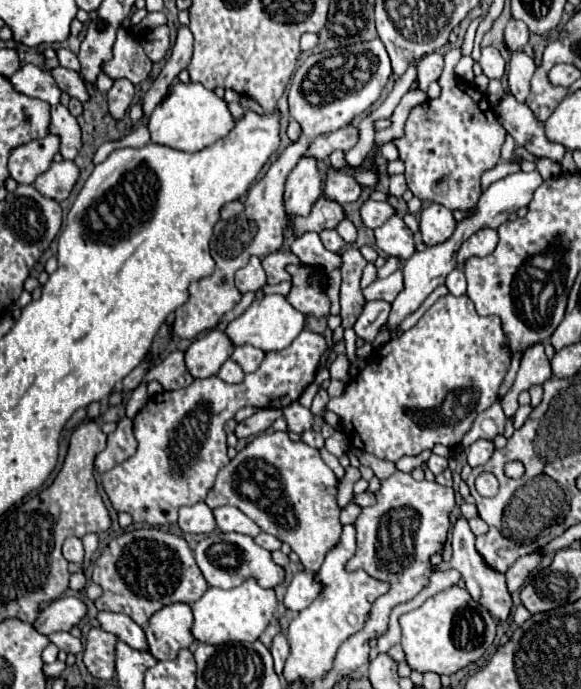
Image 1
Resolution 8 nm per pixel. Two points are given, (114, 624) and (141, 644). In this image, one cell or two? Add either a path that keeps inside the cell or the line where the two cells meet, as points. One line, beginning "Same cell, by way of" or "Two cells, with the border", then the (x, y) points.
Same cell, by way of (124, 634)

